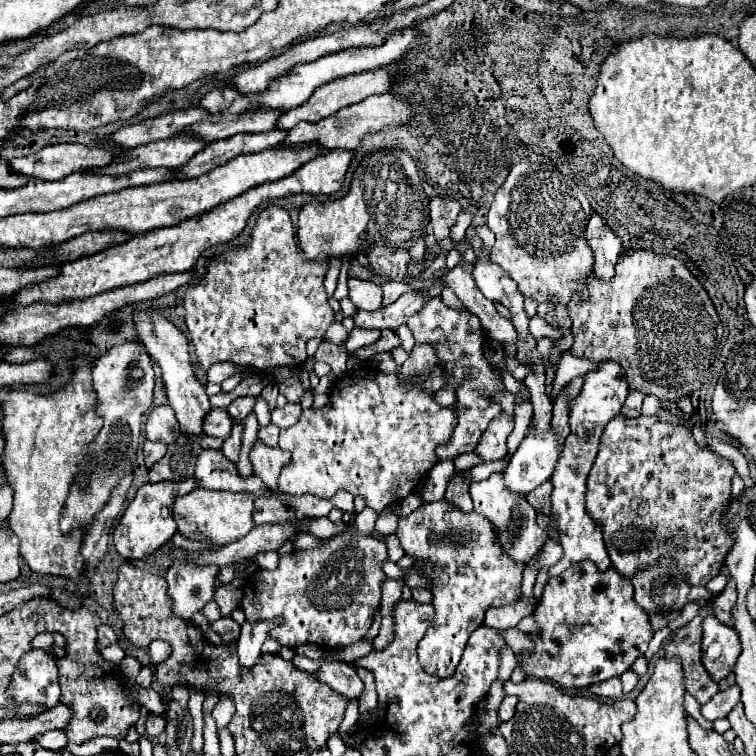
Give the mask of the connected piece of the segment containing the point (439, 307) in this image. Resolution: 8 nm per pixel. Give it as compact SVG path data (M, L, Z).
M437 297L437 299L427 301L427 307L423 307L419 313L415 313L407 321L407 325L415 335L415 343L435 345L439 359L445 363L449 385L457 387L459 423L457 423L457 429L455 429L451 441L443 449L439 449L439 461L453 459L453 457L467 453L467 451L475 451L489 421L501 413L501 407L497 403L489 401L489 397L493 393L499 393L505 389L501 383L499 371L495 371L483 355L485 333L479 325L479 319L469 311L457 311L457 309L445 307L443 301Z

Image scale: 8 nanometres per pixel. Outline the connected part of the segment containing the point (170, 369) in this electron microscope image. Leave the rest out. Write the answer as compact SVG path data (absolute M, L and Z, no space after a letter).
M137 311L133 313L135 329L139 335L139 341L145 345L147 353L159 363L163 371L163 381L167 387L167 397L171 401L171 407L175 411L175 417L181 425L181 431L185 433L195 433L203 435L203 417L207 415L209 407L209 397L205 393L205 387L195 379L191 359L189 359L189 341L187 337L163 315L153 313L153 311Z

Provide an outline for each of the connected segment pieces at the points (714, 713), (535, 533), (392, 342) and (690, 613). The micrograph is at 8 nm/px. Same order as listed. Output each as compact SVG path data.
M731 685L729 689L719 691L709 703L705 703L701 707L703 717L709 719L709 721L715 721L719 717L727 717L729 711L739 703L739 693L741 693L739 685Z
M493 473L489 479L485 481L477 481L471 483L471 497L473 497L473 509L481 515L485 515L497 529L501 543L505 545L507 553L511 557L515 557L515 561L521 563L529 563L529 559L545 545L545 541L549 539L547 531L543 531L535 519L537 513L535 509L529 505L529 501L525 499L525 493L515 493L511 489L507 489L505 481L503 481L503 473Z
M383 331L379 341L367 347L367 357L373 357L375 353L383 353L383 351L393 351L395 347L399 347L399 337L393 331Z
M693 601L693 603L685 605L685 609L681 611L681 615L679 615L675 621L671 621L671 625L669 625L669 627L671 627L673 631L675 631L675 629L679 629L679 627L683 627L685 623L689 623L689 621L699 613L699 607L701 607L701 605L699 605L697 601Z

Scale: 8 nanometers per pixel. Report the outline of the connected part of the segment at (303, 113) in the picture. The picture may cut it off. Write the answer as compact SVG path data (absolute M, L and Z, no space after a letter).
M377 69L377 71L363 71L363 73L355 73L351 77L341 77L341 79L335 79L335 81L329 81L325 85L321 85L319 89L315 89L315 93L299 107L283 113L279 119L277 119L277 129L281 131L289 131L293 129L299 121L309 121L309 123L317 123L333 113L337 113L339 109L343 107L349 107L349 105L355 105L359 101L363 101L365 97L369 95L375 95L375 93L387 93L391 89L391 75L393 73L387 73L385 69Z

